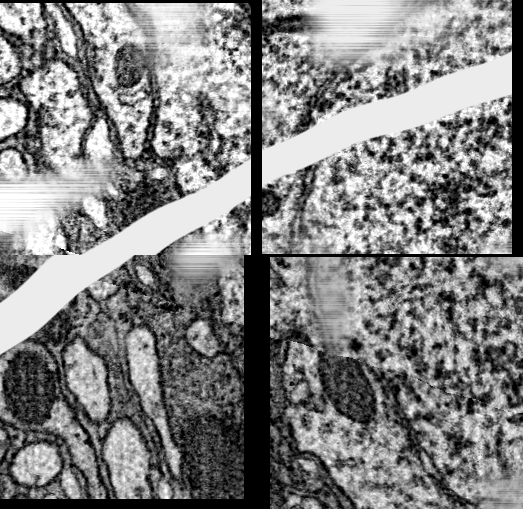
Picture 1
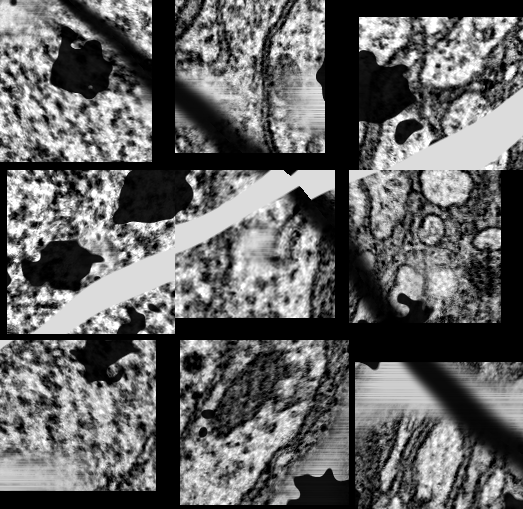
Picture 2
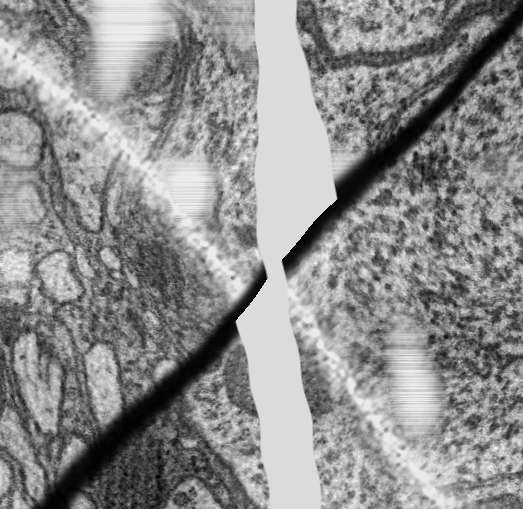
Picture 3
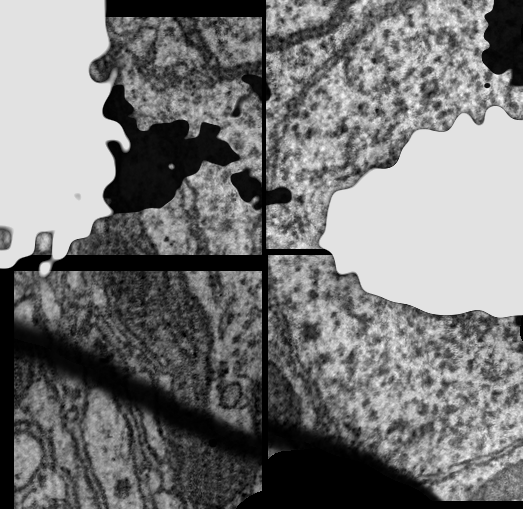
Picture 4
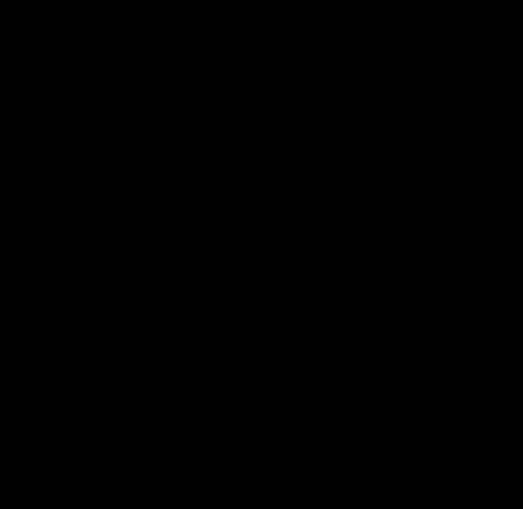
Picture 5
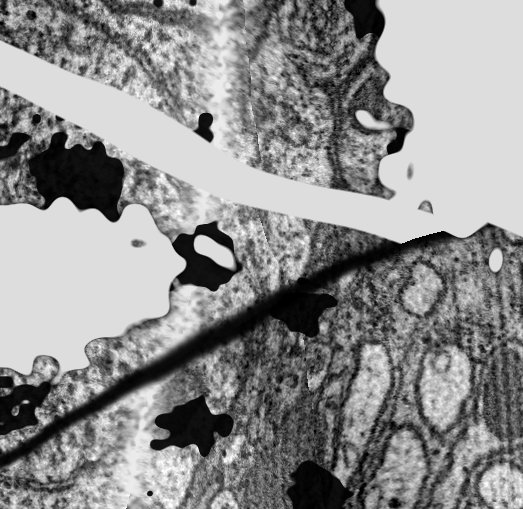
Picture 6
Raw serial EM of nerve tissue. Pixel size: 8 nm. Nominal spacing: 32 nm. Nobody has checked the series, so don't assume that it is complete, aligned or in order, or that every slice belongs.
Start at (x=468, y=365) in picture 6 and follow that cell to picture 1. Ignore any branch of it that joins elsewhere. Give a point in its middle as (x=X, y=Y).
(x=86, y=373)

